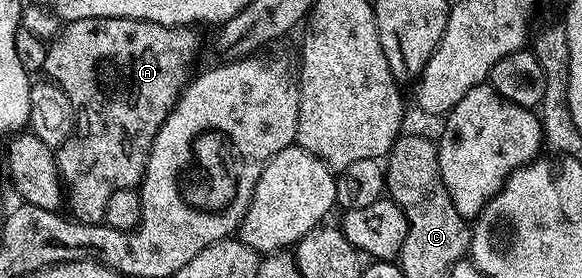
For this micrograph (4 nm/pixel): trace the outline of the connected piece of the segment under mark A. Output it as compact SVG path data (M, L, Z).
M80 19L74 23L66 22L64 27L65 32L54 43L48 44L43 68L44 74L49 74L46 76L58 87L61 87L63 93L67 93L67 97L73 106L75 120L73 135L63 146L56 148L57 168L61 174L64 194L67 196L67 207L73 210L72 218L82 225L97 225L105 218L105 206L107 201L111 201L111 193L128 187L136 188L144 177L151 145L155 141L163 121L167 119L171 109L177 104L177 98L180 97L187 82L187 76L190 74L189 66L192 65L193 58L197 55L197 35L196 30L190 29L188 26L164 27L151 21L137 19Z

